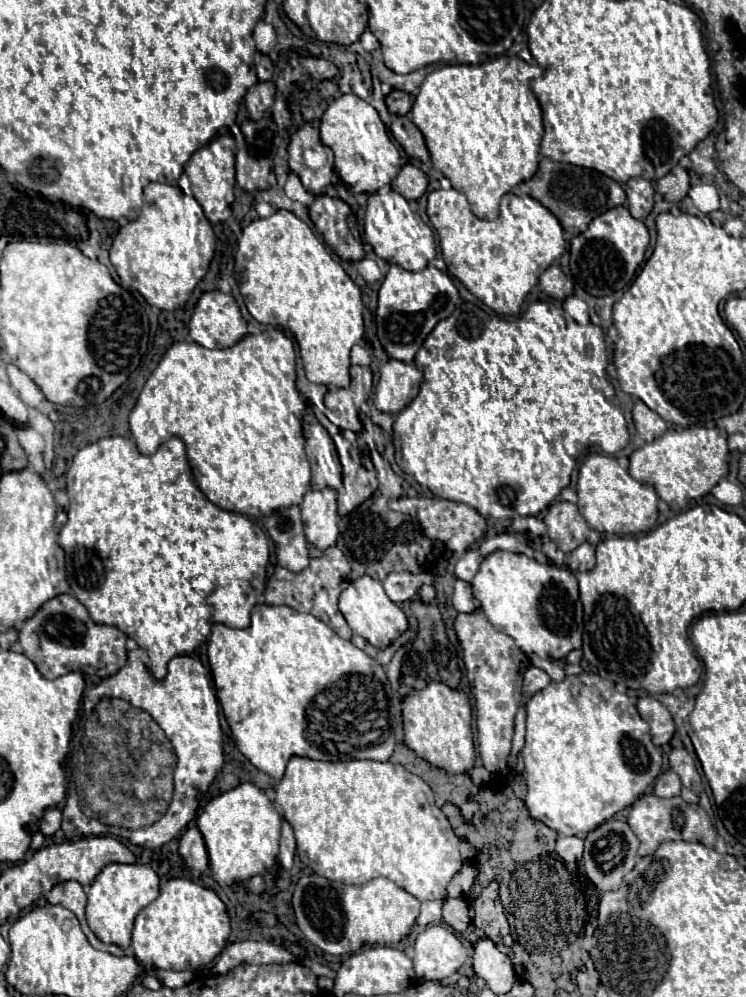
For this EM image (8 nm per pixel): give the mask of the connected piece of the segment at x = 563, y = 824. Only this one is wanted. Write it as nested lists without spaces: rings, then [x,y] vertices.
[[[582,671],[578,675],[570,675],[566,677],[564,681],[560,683],[550,683],[546,689],[538,691],[528,703],[526,703],[526,711],[528,711],[528,717],[526,717],[526,745],[522,749],[522,757],[524,757],[524,771],[526,771],[526,807],[530,811],[530,815],[548,825],[550,829],[554,829],[556,833],[562,833],[562,835],[576,835],[576,837],[586,837],[586,833],[590,833],[592,829],[596,829],[598,825],[602,825],[604,821],[608,821],[610,817],[614,817],[618,811],[622,811],[624,807],[632,805],[644,791],[646,787],[658,777],[658,773],[662,771],[662,753],[660,753],[660,747],[656,747],[650,739],[650,727],[648,723],[638,715],[634,703],[628,699],[628,695],[624,693],[618,693],[614,683],[608,681],[608,679],[601,677],[600,675]]]

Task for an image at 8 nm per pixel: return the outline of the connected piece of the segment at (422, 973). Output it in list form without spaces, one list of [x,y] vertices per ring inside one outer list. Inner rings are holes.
[[[446,925],[426,927],[416,937],[414,951],[416,977],[430,981],[442,981],[454,975],[468,957],[460,939]]]

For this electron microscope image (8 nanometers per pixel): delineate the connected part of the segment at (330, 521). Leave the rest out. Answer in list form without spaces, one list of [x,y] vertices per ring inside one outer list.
[[[308,489],[300,505],[306,539],[318,549],[336,545],[338,539],[338,513],[334,489]]]

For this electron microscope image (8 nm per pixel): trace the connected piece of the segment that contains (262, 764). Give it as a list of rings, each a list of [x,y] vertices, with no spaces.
[[[256,605],[252,609],[250,627],[230,629],[220,623],[212,627],[208,659],[216,695],[236,739],[236,747],[256,769],[270,777],[280,779],[292,755],[320,761],[388,761],[392,757],[396,735],[390,723],[392,689],[386,671],[370,655],[338,637],[314,615],[298,613],[286,605]]]

